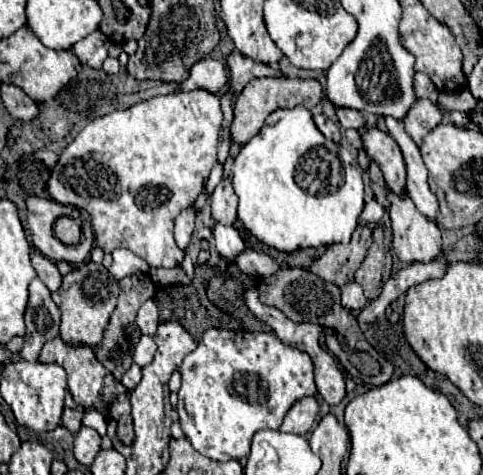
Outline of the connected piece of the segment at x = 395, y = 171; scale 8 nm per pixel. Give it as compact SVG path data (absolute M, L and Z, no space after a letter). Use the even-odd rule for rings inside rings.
M364 128L362 144L364 152L380 166L388 188L400 194L406 188L406 170L400 148L396 146L396 142L392 142L392 136L378 128Z

